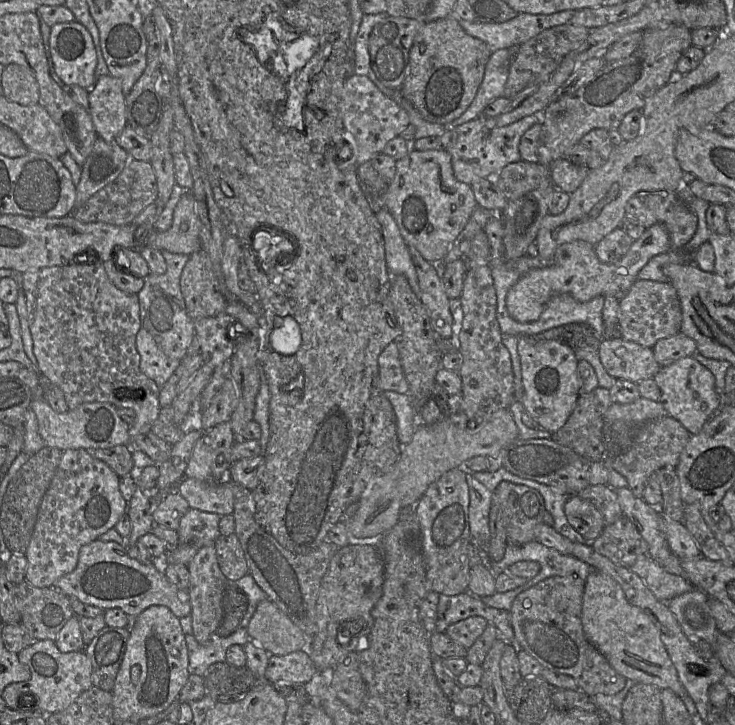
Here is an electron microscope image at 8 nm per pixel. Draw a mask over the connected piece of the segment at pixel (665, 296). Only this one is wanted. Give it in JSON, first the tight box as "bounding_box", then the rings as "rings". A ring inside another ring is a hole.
{"bounding_box":[619,280,682,348],"rings":[[[637,280],[619,299],[619,325],[621,338],[652,348],[657,341],[680,332],[682,310],[677,291],[670,282]]]}

